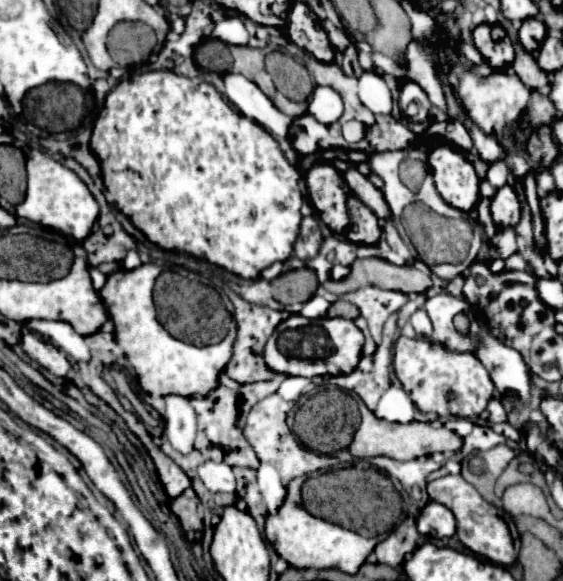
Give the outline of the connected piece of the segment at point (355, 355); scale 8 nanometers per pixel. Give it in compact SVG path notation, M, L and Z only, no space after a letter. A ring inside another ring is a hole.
M292 314L288 320L276 326L272 338L266 342L264 360L270 370L286 376L324 376L324 374L350 374L358 360L364 344L362 332L354 326L352 320L344 318L320 318L310 320L300 314Z

